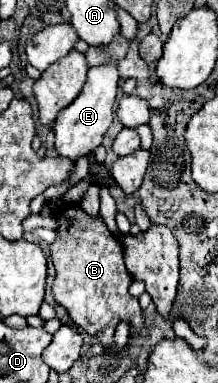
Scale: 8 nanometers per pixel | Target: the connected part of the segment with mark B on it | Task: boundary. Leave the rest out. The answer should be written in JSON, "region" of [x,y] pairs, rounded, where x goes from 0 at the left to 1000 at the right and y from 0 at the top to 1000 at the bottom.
{"region":[[[362,538],[307,543],[271,564],[261,627],[234,637],[234,668],[261,705],[243,742],[252,789],[307,804],[335,846],[399,877],[445,877],[482,903],[518,893],[528,856],[555,836],[610,846],[610,877],[656,851],[656,809],[628,778],[592,768],[601,715],[564,684],[564,642],[491,601],[463,569],[399,564]]]}

